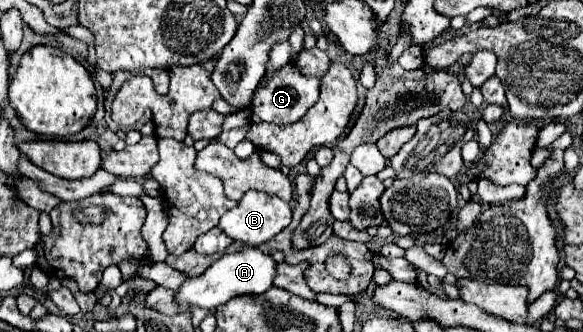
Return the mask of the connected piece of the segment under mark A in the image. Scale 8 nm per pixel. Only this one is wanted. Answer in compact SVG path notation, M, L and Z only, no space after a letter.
M245 248L239 252L223 254L203 276L189 278L177 292L179 302L185 302L187 306L201 306L201 308L217 308L219 304L243 296L243 294L263 294L273 286L273 278L277 274L277 264L269 254L263 254L257 248Z

